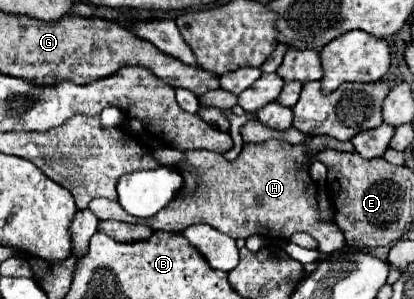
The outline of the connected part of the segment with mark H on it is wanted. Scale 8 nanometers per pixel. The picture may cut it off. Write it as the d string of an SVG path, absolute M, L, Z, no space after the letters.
M314 136L314 140L308 142L308 148L306 148L306 144L292 146L282 140L266 140L262 144L246 142L236 160L226 160L222 154L208 152L208 150L184 152L184 162L174 166L182 174L184 186L180 188L176 198L166 208L162 208L156 216L146 218L146 220L134 218L116 200L108 200L108 198L94 198L88 204L88 208L98 216L98 220L122 220L122 222L132 222L132 224L144 224L144 226L152 228L154 232L182 232L184 228L188 228L192 224L210 224L212 228L228 234L234 240L254 236L256 232L258 232L258 236L272 236L272 238L288 240L296 232L308 232L310 236L316 238L318 250L322 254L332 254L332 252L340 250L340 246L344 246L346 242L334 222L322 222L318 216L316 184L310 178L310 172L308 172L310 160L306 156L306 152L314 154L324 148L332 148L332 150L340 150L340 152L354 152L354 146L350 142L340 142L332 136Z

